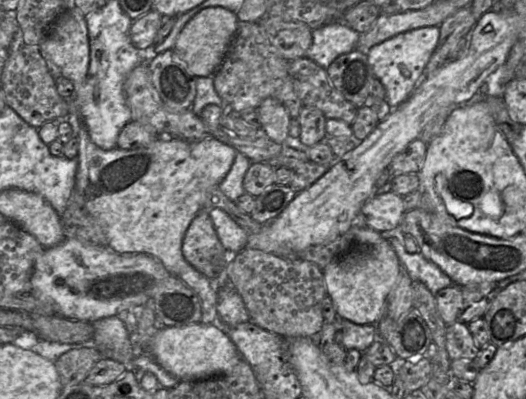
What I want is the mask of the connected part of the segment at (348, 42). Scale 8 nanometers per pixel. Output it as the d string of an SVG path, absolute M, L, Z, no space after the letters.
M334 21L312 30L312 44L305 57L327 69L340 55L356 49L360 34L343 21Z

